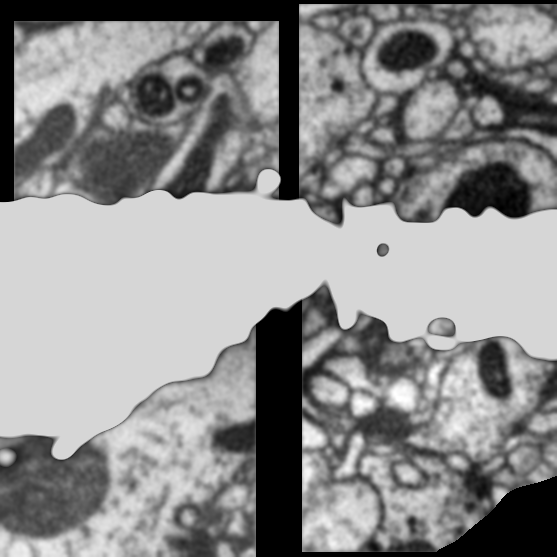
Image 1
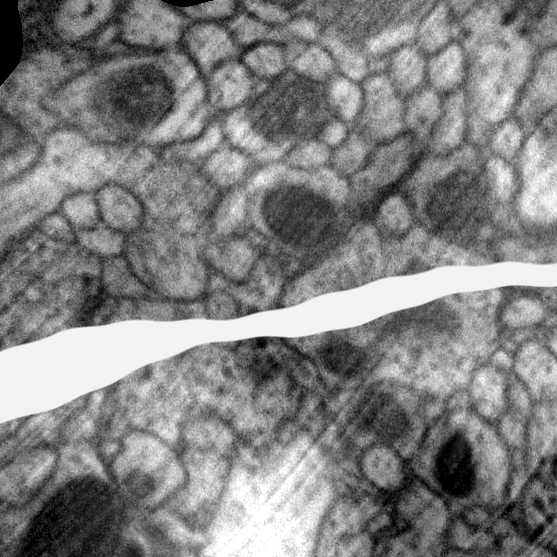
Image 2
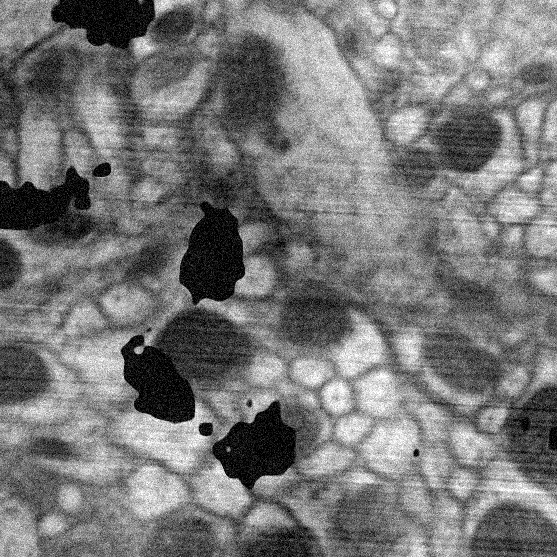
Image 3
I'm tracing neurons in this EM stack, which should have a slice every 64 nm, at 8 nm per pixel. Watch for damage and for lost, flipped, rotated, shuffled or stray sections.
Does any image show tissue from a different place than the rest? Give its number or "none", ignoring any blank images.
1

